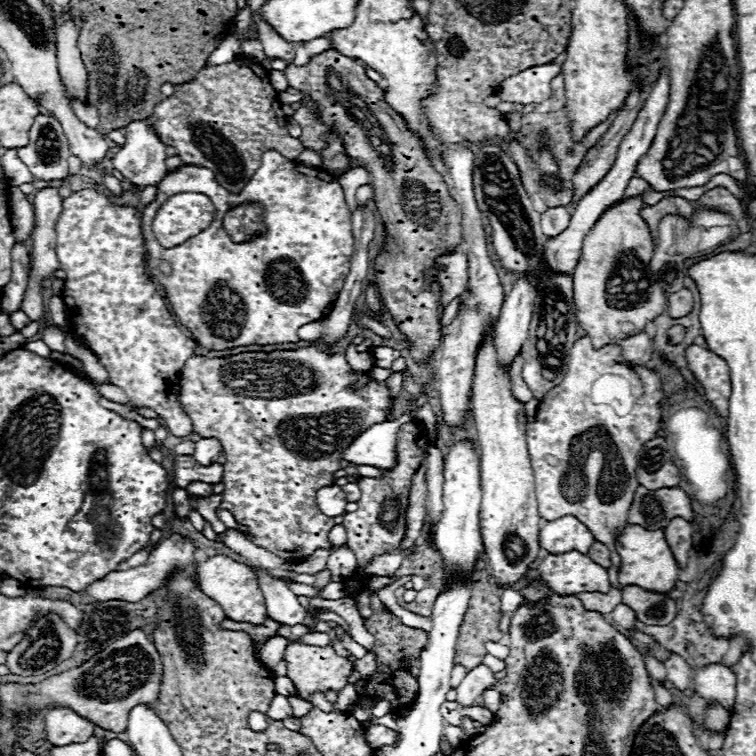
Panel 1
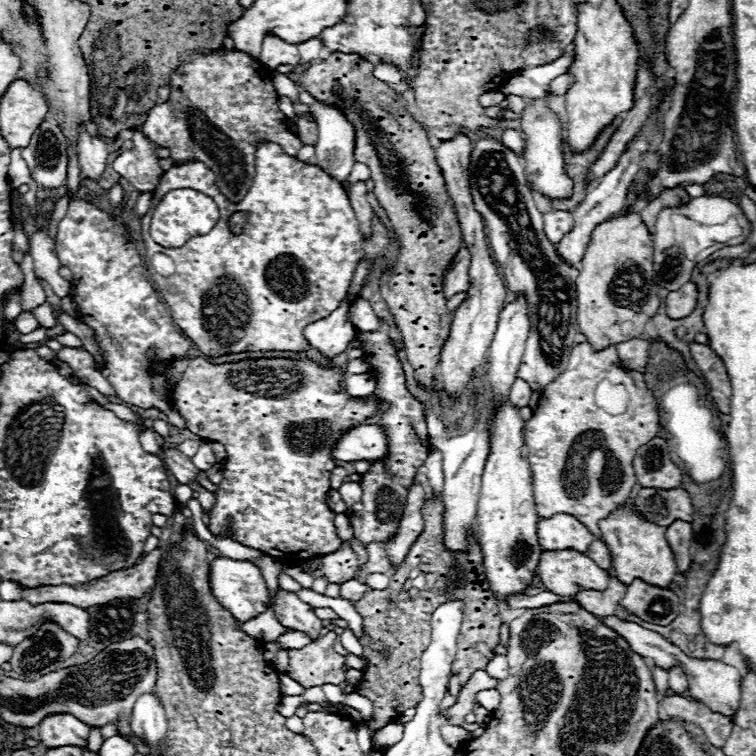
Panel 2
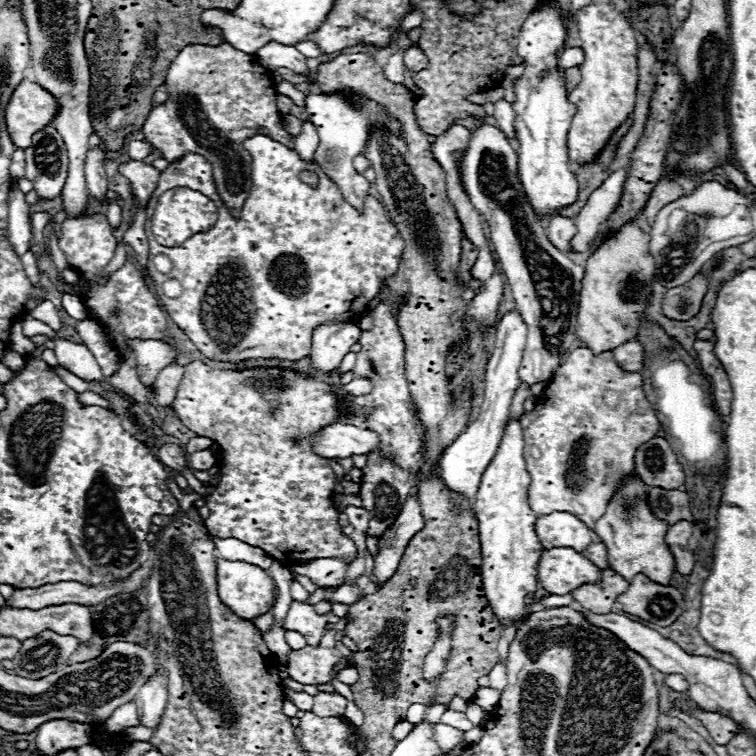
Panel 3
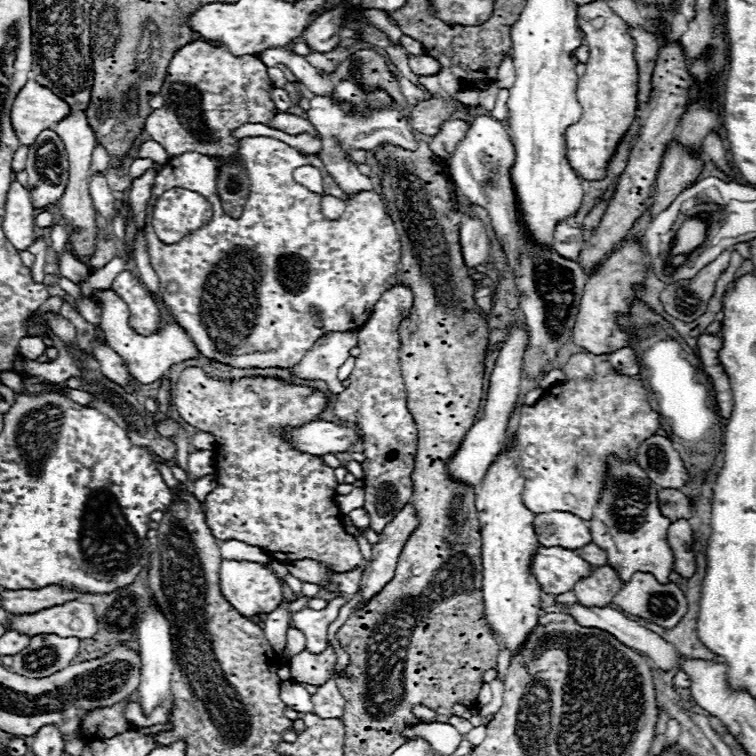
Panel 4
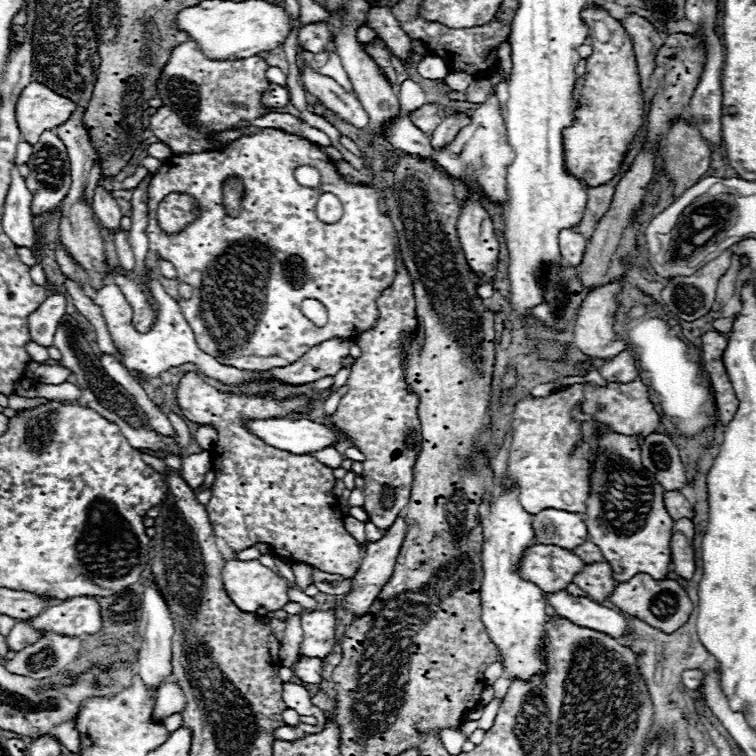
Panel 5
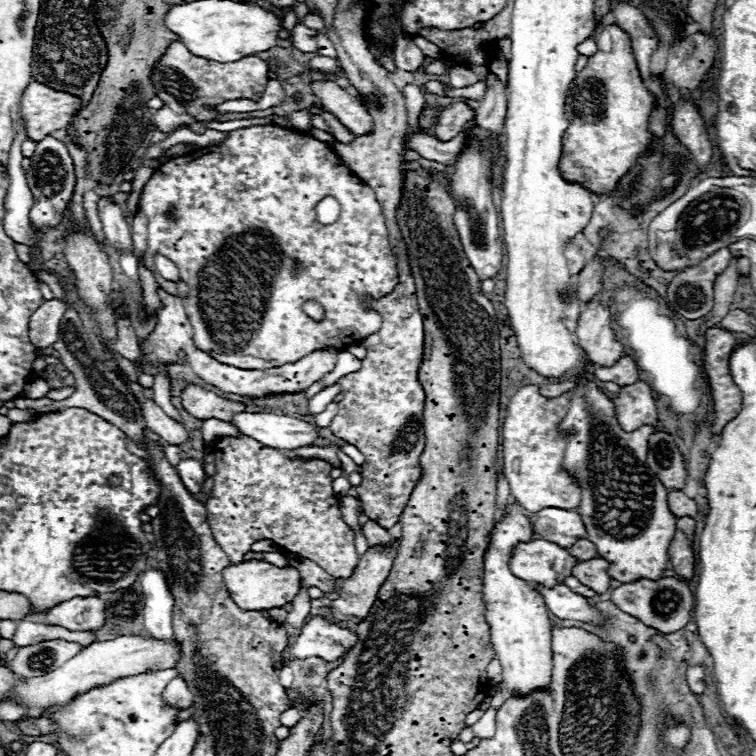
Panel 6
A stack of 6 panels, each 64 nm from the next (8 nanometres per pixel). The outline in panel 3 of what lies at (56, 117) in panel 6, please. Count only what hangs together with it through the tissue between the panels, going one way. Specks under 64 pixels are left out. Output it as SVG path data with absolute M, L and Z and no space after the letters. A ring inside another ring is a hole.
M22 80L10 96L4 112L8 136L16 148L28 148L32 136L52 122L58 110L56 100L38 84Z

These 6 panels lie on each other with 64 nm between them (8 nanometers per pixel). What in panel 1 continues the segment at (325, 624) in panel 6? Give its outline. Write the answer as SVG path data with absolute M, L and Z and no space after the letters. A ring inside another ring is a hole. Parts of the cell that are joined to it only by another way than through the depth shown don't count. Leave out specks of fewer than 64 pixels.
M250 566L258 576L258 586L264 594L268 616L278 624L304 624L314 626L314 618L304 612L304 608L298 604L298 598L282 578L274 578L264 570L258 570L256 566Z

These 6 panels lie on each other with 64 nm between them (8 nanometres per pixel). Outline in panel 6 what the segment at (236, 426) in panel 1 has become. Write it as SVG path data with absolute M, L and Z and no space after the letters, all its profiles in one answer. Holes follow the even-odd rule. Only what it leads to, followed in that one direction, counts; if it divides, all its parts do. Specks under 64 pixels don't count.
M186 384L184 390L180 392L180 400L182 400L184 410L198 420L216 418L222 422L232 422L236 414L250 412L246 404L216 396L214 392L206 390L198 384ZM242 432L240 436L224 436L220 446L212 452L216 466L216 474L212 476L214 490L204 506L208 512L212 536L232 562L242 562L242 556L254 542L272 540L280 550L296 554L298 558L312 560L336 578L352 576L360 562L360 554L354 548L354 532L342 520L340 500L332 490L330 464L322 460L290 460L280 450L268 448Z

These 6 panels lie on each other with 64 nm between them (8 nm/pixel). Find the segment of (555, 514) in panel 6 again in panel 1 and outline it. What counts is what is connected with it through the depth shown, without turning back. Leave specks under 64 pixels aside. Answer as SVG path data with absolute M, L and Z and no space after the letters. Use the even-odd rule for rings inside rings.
M562 516L560 520L546 522L540 528L538 542L550 554L560 554L560 552L570 552L570 550L578 550L586 554L590 546L594 544L594 536L574 516Z

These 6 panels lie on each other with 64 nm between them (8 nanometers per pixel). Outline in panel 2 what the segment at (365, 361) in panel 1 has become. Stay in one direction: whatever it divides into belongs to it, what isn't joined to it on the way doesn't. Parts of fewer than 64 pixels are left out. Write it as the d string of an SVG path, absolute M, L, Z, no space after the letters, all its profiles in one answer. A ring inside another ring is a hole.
M363 357L349 361L346 367L346 373L348 374L362 374L368 371L369 365L364 361Z

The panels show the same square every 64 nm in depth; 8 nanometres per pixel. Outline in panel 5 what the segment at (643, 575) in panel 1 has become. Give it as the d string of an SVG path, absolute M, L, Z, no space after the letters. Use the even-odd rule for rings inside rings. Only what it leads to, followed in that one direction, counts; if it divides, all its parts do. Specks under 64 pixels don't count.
M608 434L594 444L598 446L598 452L592 456L592 494L588 498L586 514L582 514L584 524L588 524L590 540L604 552L618 582L630 580L638 572L650 574L654 580L664 580L672 562L670 534L674 524L664 508L664 488L656 484L656 478L646 468L642 468L636 436Z

